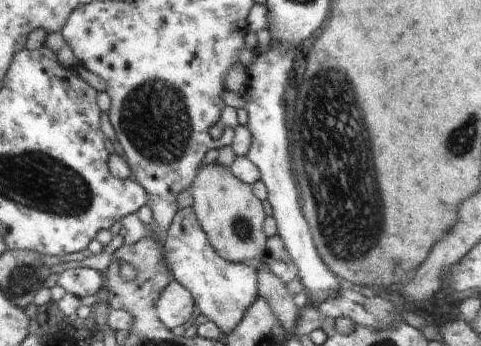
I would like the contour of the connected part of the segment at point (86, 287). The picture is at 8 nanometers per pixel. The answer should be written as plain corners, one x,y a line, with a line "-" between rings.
73,268
58,275
57,285
62,286
67,293
82,299
91,294
96,295
103,287
101,272
92,268

